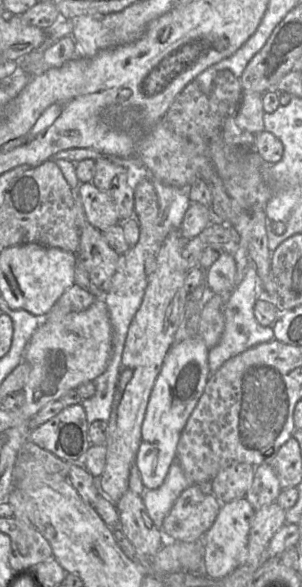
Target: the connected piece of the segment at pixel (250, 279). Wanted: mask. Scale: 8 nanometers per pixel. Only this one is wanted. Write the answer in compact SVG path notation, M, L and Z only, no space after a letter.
M249 256L249 262L242 282L227 295L224 306L225 326L220 341L209 350L208 364L210 375L216 372L226 361L232 357L258 345L269 342L274 338L272 326L260 325L254 315L254 305L259 298L259 282L255 263Z

